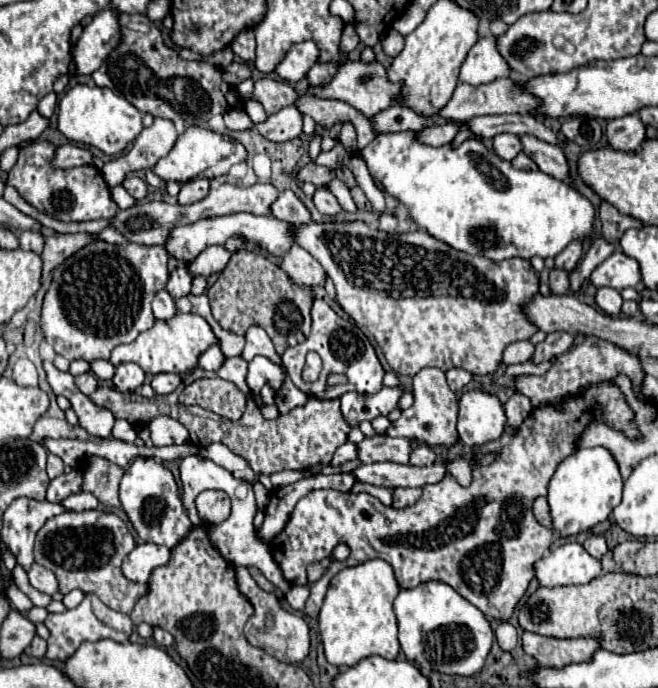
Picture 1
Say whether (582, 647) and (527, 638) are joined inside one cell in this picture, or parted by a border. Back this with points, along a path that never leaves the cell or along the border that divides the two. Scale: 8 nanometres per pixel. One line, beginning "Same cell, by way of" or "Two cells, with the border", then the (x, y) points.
Same cell, by way of (555, 644)

